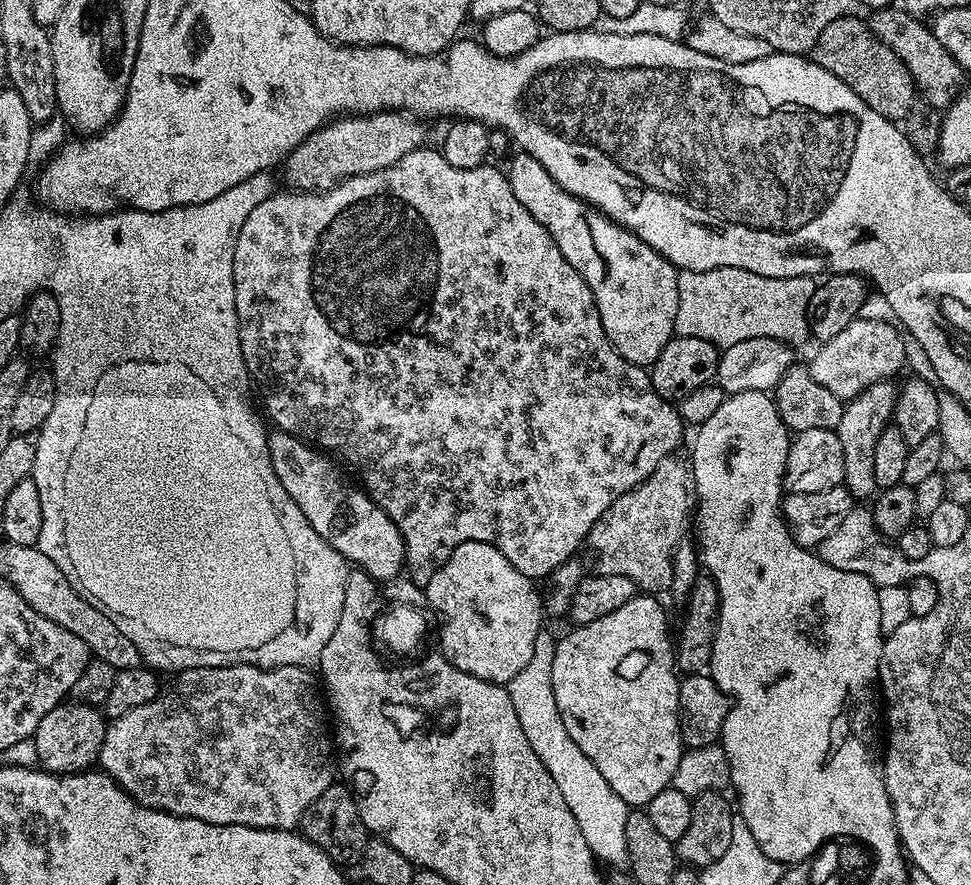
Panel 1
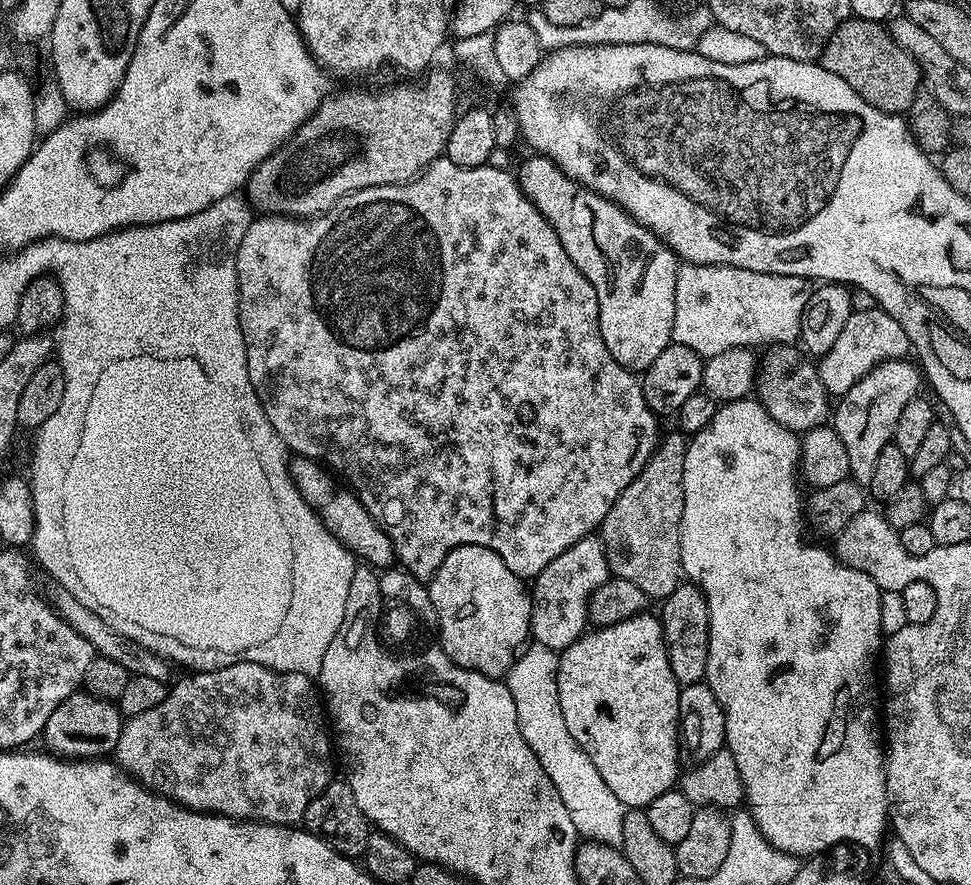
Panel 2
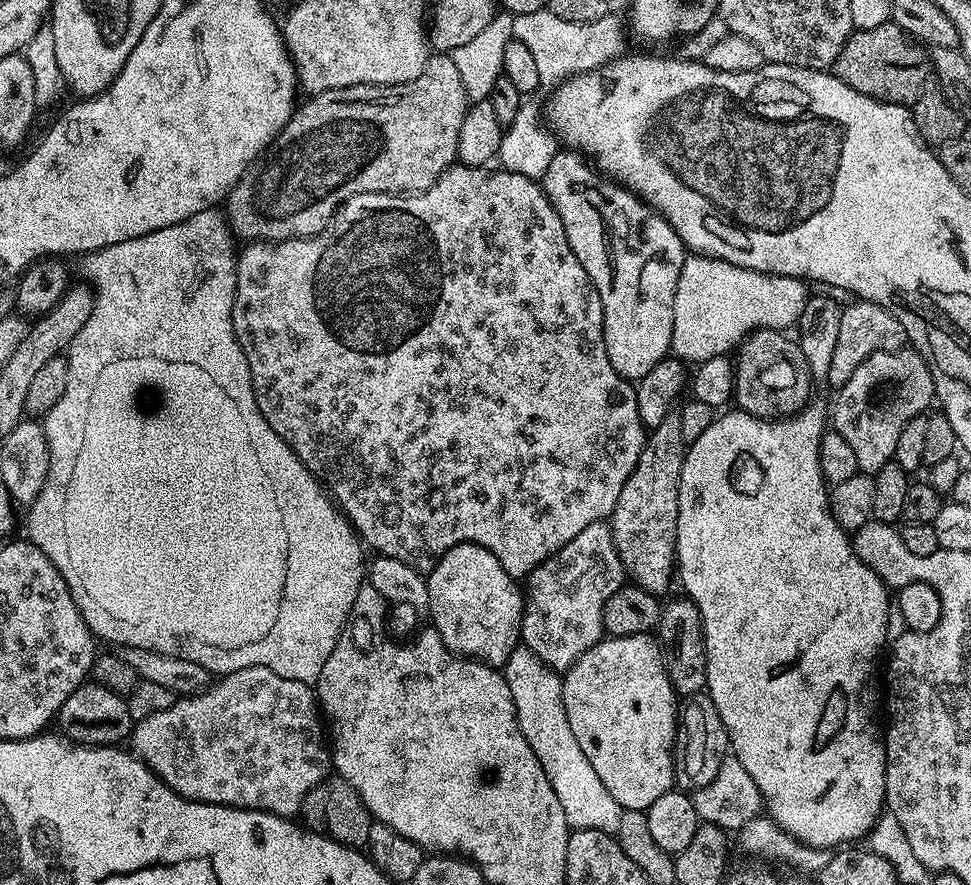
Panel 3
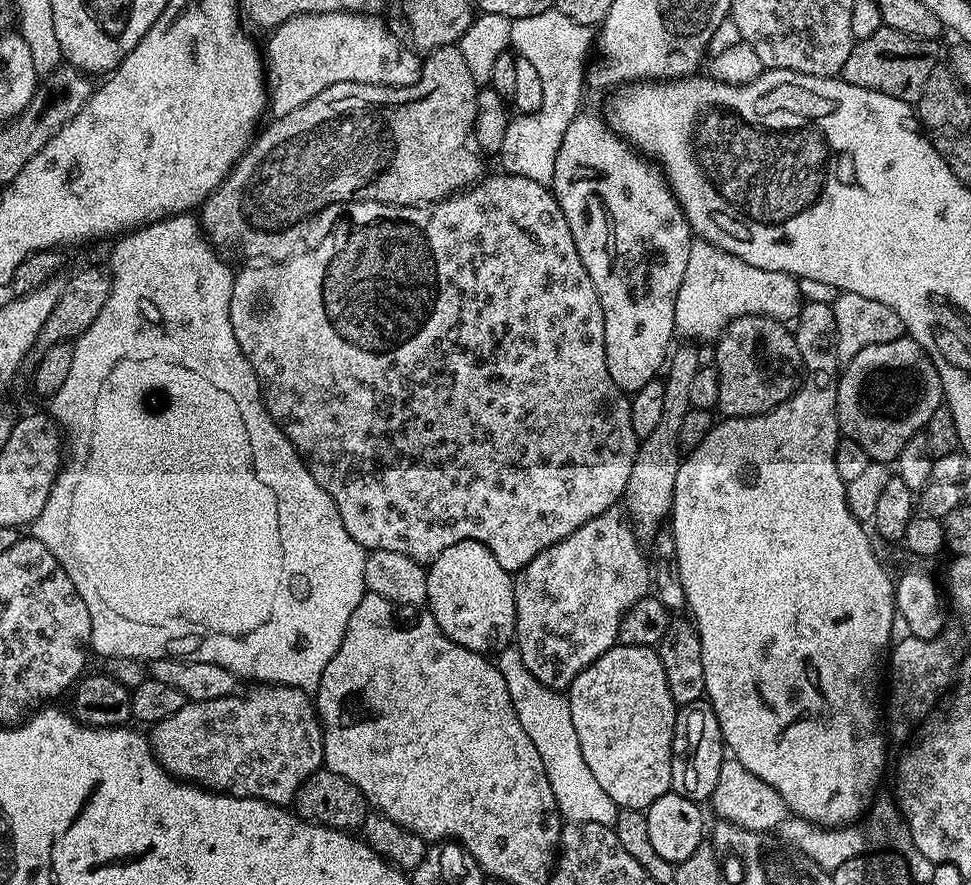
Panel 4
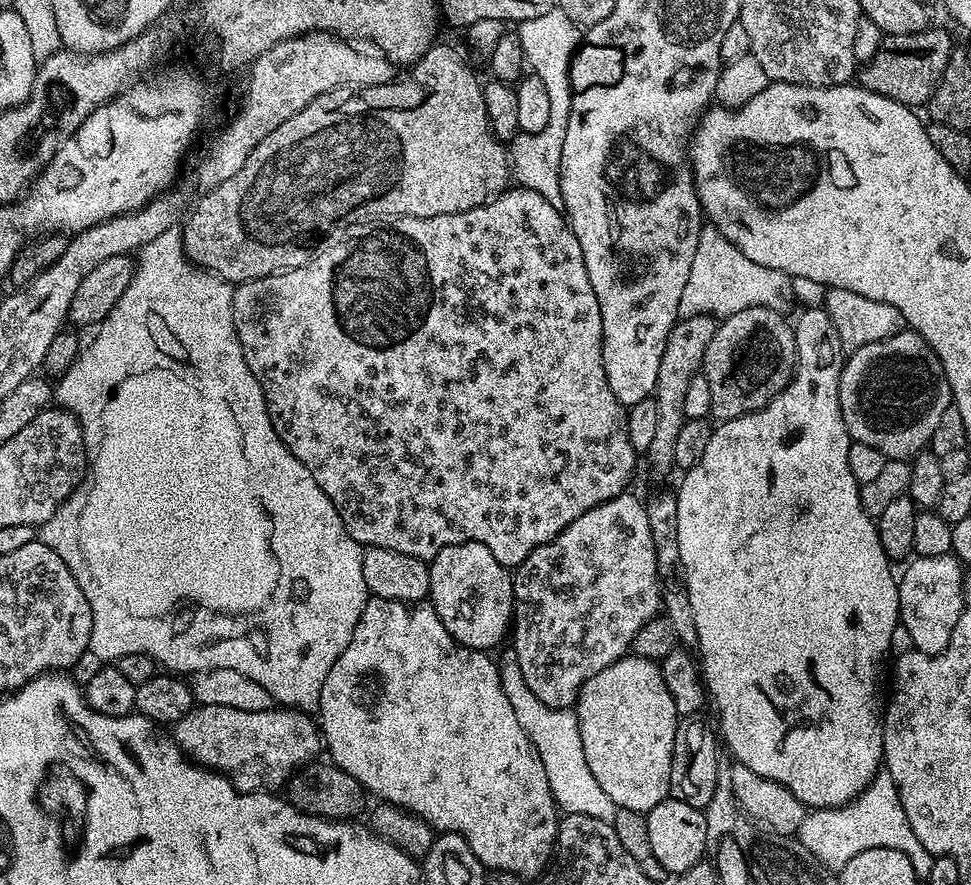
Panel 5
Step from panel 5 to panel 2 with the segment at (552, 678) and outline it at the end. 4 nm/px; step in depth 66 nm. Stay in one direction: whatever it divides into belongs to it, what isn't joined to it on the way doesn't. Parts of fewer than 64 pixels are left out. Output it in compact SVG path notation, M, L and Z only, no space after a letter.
M599 535L583 536L578 542L574 542L574 546L570 546L570 550L562 550L562 554L558 554L558 558L548 563L546 570L542 570L531 581L531 639L554 649L557 654L572 645L589 627L588 599L609 578L606 550Z

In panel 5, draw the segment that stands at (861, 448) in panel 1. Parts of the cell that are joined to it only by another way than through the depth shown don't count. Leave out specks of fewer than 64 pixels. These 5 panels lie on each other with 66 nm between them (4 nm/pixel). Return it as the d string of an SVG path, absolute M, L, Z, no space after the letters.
M911 330L870 342L845 359L840 375L840 405L853 441L874 446L888 460L908 460L925 451L942 414L953 407L950 382L938 354Z

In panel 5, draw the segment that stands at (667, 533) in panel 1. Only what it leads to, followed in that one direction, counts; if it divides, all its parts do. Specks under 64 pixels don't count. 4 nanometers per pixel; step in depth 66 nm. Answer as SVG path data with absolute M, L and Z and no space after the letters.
M686 316L677 319L670 338L666 338L666 350L662 350L662 363L658 365L658 382L654 393L658 406L658 427L646 453L649 466L656 472L673 471L676 462L674 442L678 442L678 430L682 430L686 419L686 390L690 386L690 378L701 375L706 346L710 338L714 338L717 323L715 316Z

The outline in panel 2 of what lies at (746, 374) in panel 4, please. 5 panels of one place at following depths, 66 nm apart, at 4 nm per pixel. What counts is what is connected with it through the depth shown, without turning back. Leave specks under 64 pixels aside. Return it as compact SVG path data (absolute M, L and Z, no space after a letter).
M774 344L762 356L754 385L755 399L759 400L774 418L786 430L797 434L809 432L812 428L823 428L830 420L830 394L824 388L819 367L812 364L799 352L799 347L791 344Z

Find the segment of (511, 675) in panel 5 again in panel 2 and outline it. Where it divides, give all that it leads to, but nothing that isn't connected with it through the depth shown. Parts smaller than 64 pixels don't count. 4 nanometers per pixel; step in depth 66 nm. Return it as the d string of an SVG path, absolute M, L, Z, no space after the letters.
M535 642L517 656L512 668L508 671L506 683L510 698L514 698L514 710L518 710L518 730L526 738L526 746L534 750L534 758L542 762L542 770L554 782L570 818L574 821L577 833L584 840L596 840L600 844L619 846L622 842L622 818L626 811L622 802L598 774L598 766L570 738L566 730L566 718L562 718L562 702L558 702L558 666L560 661L554 649Z

